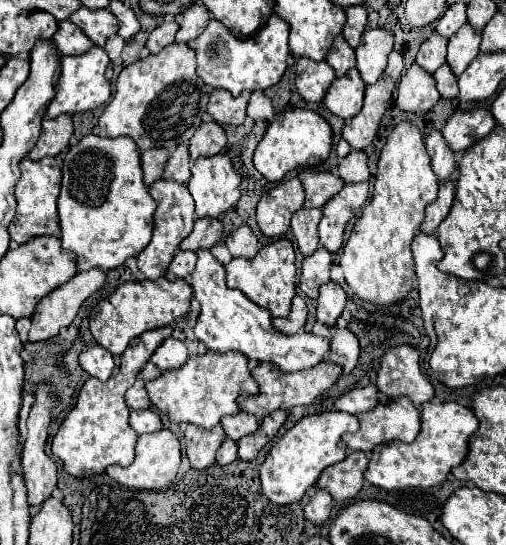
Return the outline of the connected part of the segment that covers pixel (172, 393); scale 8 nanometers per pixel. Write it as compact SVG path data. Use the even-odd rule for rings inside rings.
M207 351L203 357L191 357L177 371L163 371L163 375L155 381L149 381L145 389L151 403L173 423L193 423L203 429L213 429L221 421L225 435L233 441L239 441L245 435L253 435L253 431L259 429L259 419L245 415L237 403L239 395L259 393L259 387L249 371L249 361L243 355L217 355L213 351ZM223 415L233 417L221 419Z

